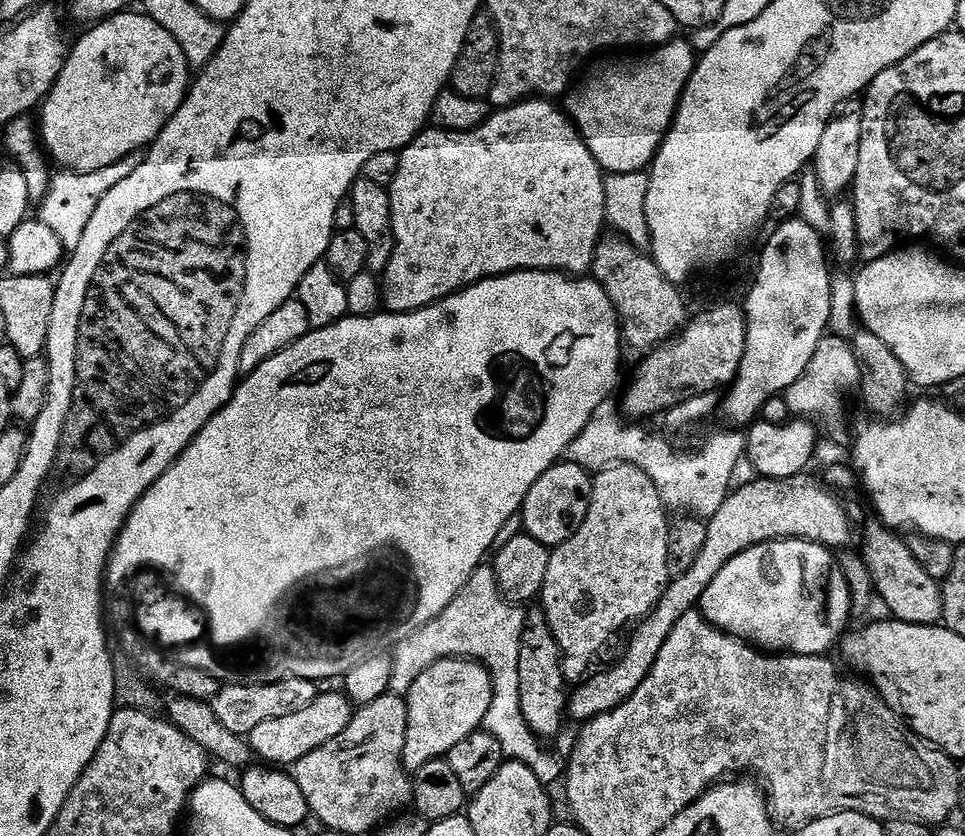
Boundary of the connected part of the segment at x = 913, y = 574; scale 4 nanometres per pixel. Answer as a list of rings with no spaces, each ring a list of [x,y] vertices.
[[[887,527],[872,528],[864,538],[864,565],[872,575],[875,595],[889,608],[891,615],[911,624],[935,624],[944,615],[944,597],[941,585],[919,564],[905,541]]]

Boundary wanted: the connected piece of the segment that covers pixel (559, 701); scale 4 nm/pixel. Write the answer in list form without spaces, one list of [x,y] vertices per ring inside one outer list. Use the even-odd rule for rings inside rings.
[[[529,611],[524,617],[522,650],[518,656],[518,676],[522,678],[522,714],[530,730],[541,738],[556,736],[566,720],[564,657],[543,611]]]

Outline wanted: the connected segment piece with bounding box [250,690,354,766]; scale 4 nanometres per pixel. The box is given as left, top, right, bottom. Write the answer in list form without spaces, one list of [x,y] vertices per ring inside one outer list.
[[[321,691],[306,706],[306,710],[298,710],[294,714],[286,714],[286,718],[270,718],[270,722],[262,722],[252,731],[250,747],[257,757],[260,756],[268,766],[295,766],[306,754],[318,750],[318,746],[326,746],[330,738],[338,738],[346,726],[350,726],[354,705],[343,691]]]

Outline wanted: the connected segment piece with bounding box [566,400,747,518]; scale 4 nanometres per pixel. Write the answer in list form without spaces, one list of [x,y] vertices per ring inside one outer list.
[[[607,400],[598,406],[582,434],[569,446],[567,461],[582,465],[590,472],[600,472],[615,464],[636,465],[658,486],[665,507],[673,511],[680,508],[691,510],[691,515],[702,518],[710,518],[716,513],[717,503],[713,493],[718,498],[725,495],[732,471],[747,449],[747,437],[743,433],[716,432],[694,454],[672,450],[668,441],[655,440],[640,427],[625,424],[623,413],[612,403]]]

